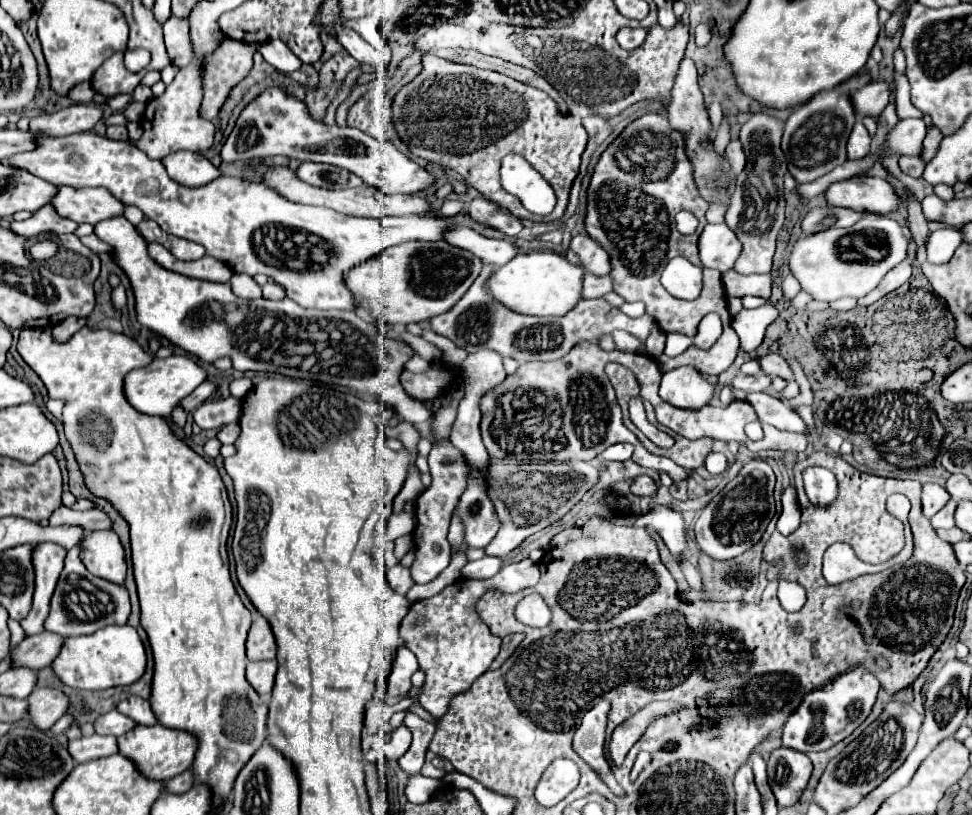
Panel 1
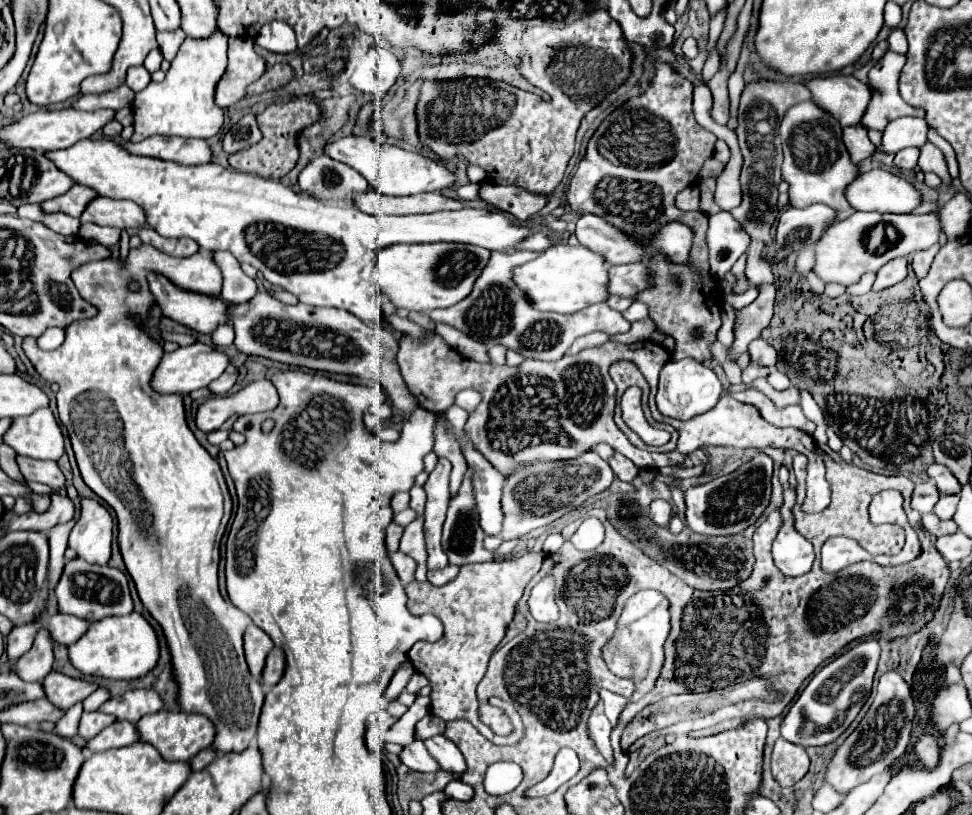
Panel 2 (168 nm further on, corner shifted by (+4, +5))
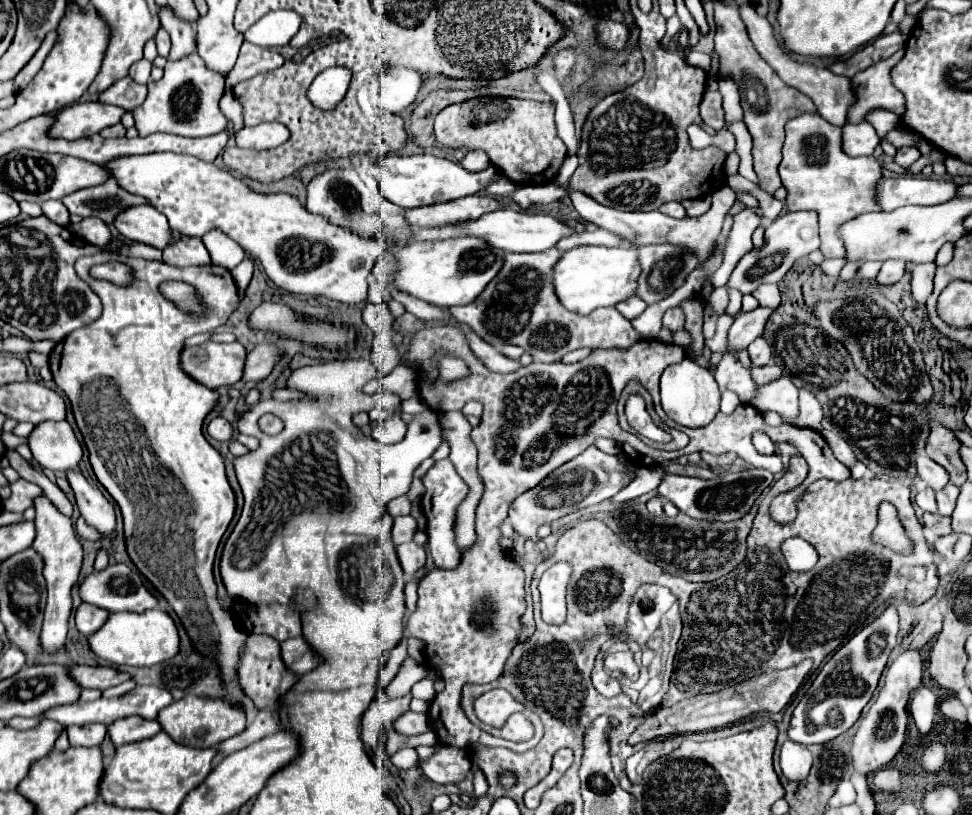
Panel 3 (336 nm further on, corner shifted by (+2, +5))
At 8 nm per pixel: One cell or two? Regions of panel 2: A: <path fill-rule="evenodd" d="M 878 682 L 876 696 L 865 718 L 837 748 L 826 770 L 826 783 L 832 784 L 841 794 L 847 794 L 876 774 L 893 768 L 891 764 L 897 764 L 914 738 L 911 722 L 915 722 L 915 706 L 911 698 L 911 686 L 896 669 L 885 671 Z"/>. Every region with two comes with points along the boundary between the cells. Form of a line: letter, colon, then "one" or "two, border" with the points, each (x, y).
A: one

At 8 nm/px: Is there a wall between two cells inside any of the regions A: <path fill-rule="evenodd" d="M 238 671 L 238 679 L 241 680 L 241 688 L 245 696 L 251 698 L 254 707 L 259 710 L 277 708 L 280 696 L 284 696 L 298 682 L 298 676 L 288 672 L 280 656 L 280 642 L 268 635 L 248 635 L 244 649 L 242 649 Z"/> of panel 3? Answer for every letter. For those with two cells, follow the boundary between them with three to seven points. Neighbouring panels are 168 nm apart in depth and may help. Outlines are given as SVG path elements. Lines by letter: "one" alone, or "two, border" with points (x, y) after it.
A: one

